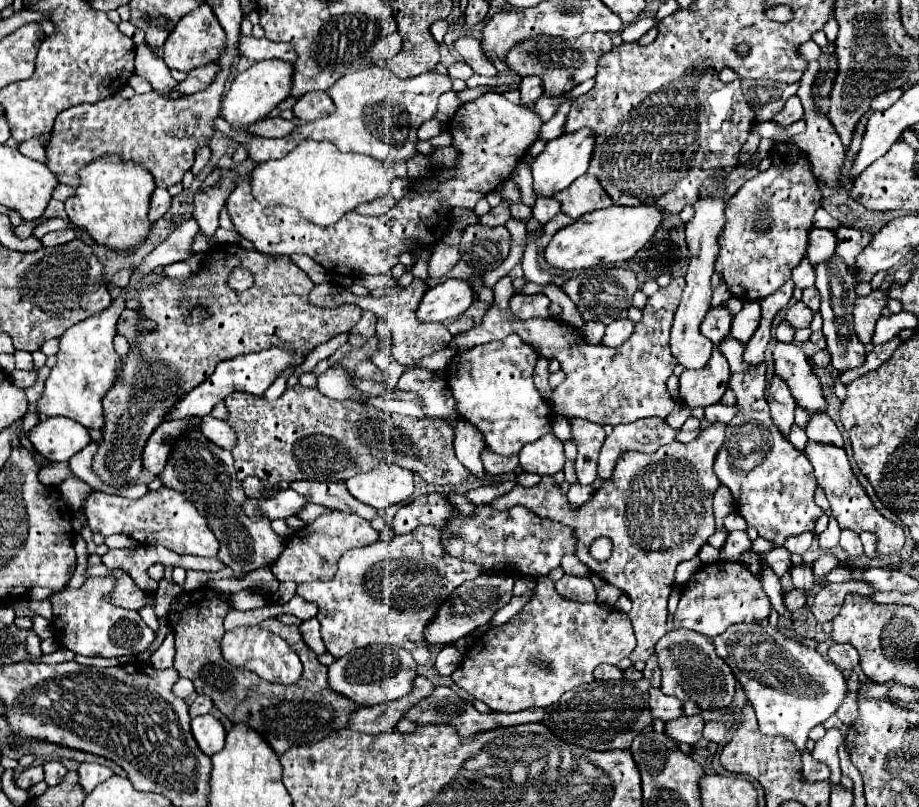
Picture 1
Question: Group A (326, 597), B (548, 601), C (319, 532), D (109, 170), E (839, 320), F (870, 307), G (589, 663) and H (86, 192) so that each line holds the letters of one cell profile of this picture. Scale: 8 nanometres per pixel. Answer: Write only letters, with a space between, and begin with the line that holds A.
A
B G
C
D H
E
F

